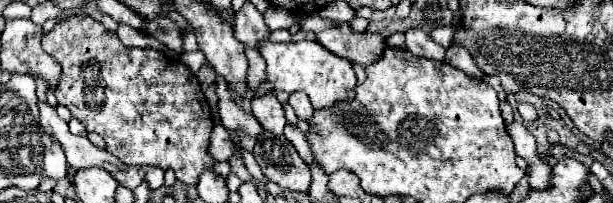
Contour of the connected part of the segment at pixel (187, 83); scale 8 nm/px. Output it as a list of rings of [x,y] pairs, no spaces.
[[[70,16],[56,24],[52,32],[42,36],[42,48],[62,66],[62,78],[54,90],[58,104],[66,106],[88,132],[100,134],[106,142],[106,150],[118,160],[132,166],[172,168],[176,178],[188,186],[196,186],[204,170],[214,170],[214,158],[208,150],[214,128],[210,106],[198,80],[192,78],[190,70],[180,60],[172,60],[154,48],[128,48],[114,32],[106,30],[90,16]]]

